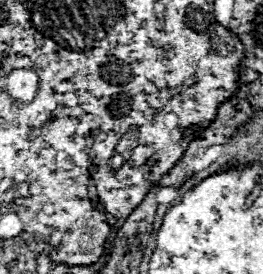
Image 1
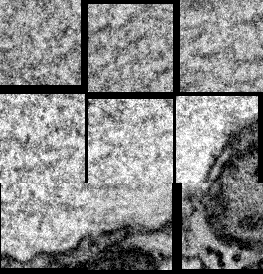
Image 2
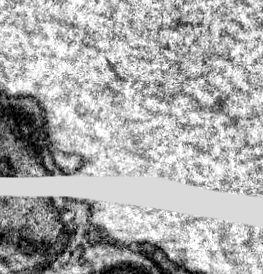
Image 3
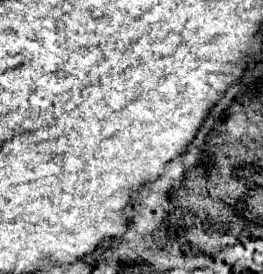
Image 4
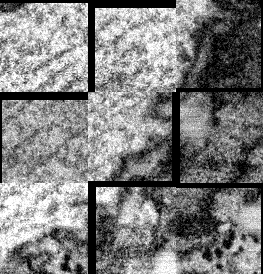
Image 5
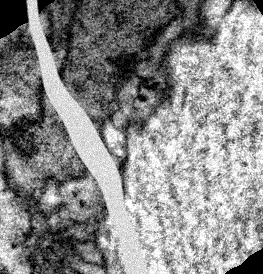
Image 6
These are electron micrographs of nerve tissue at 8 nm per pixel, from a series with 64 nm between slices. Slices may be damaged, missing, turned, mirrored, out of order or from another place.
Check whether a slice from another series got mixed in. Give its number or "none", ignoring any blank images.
1

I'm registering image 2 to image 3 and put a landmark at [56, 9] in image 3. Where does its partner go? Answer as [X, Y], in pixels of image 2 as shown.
[213, 22]

